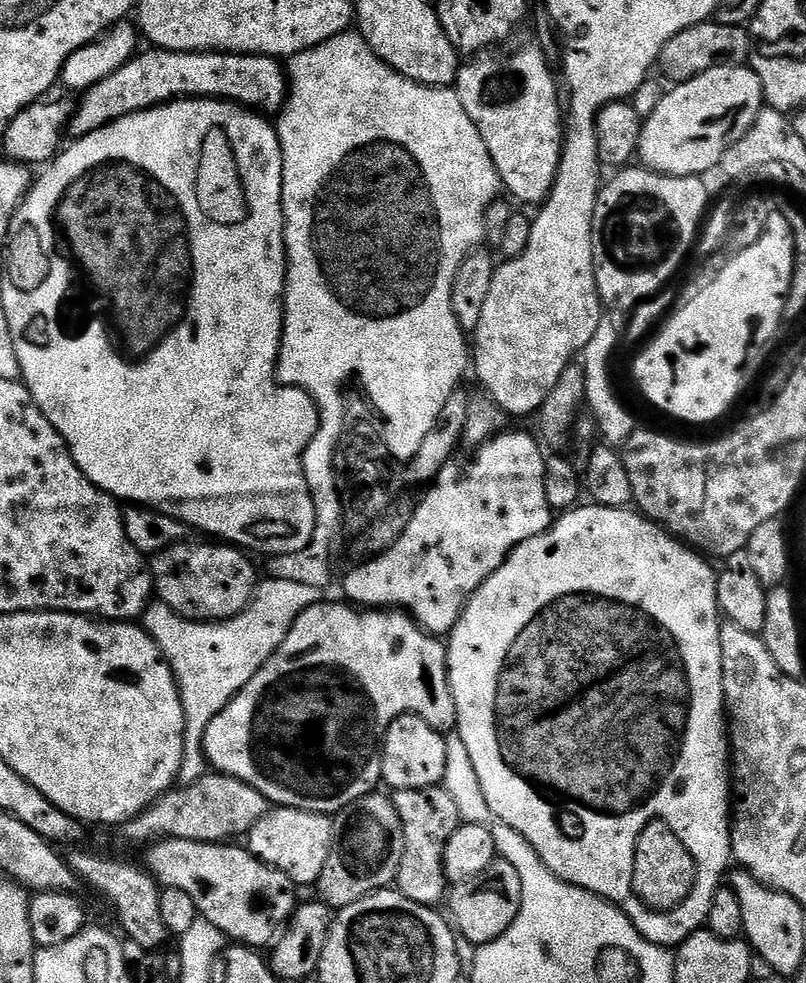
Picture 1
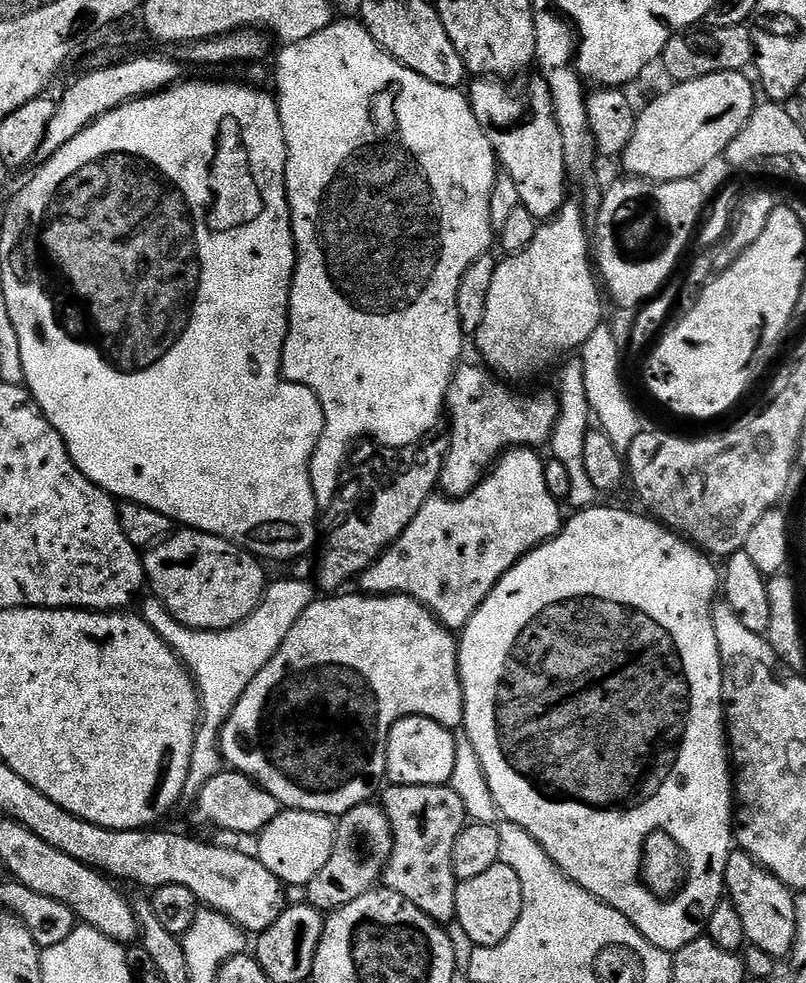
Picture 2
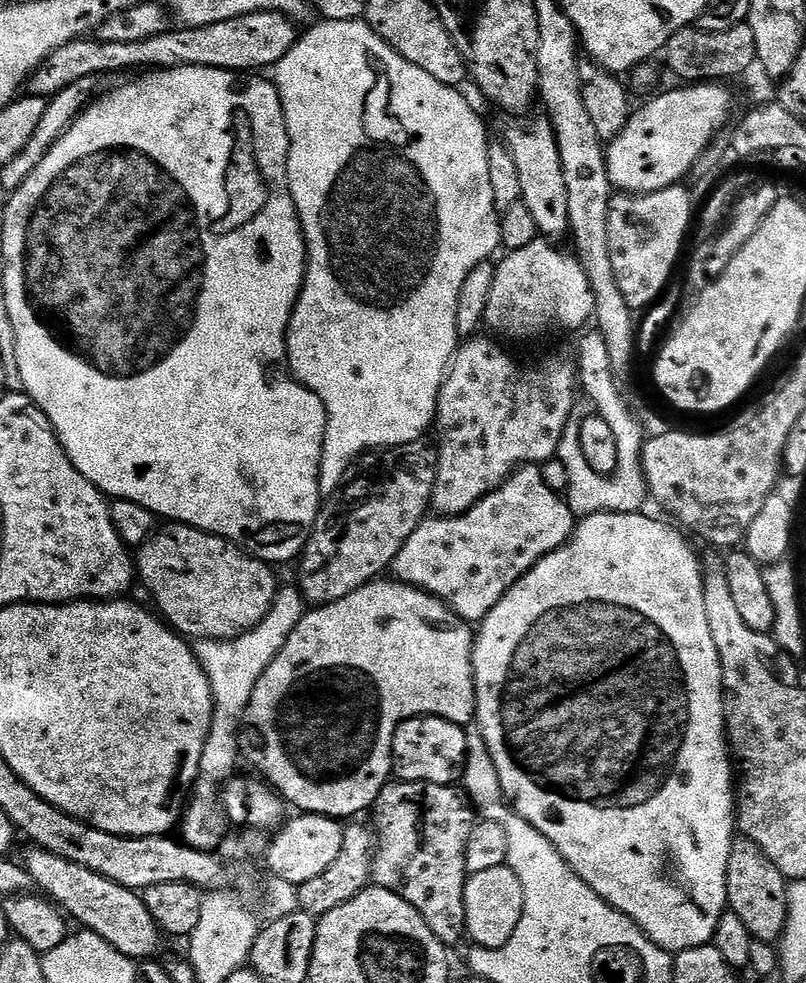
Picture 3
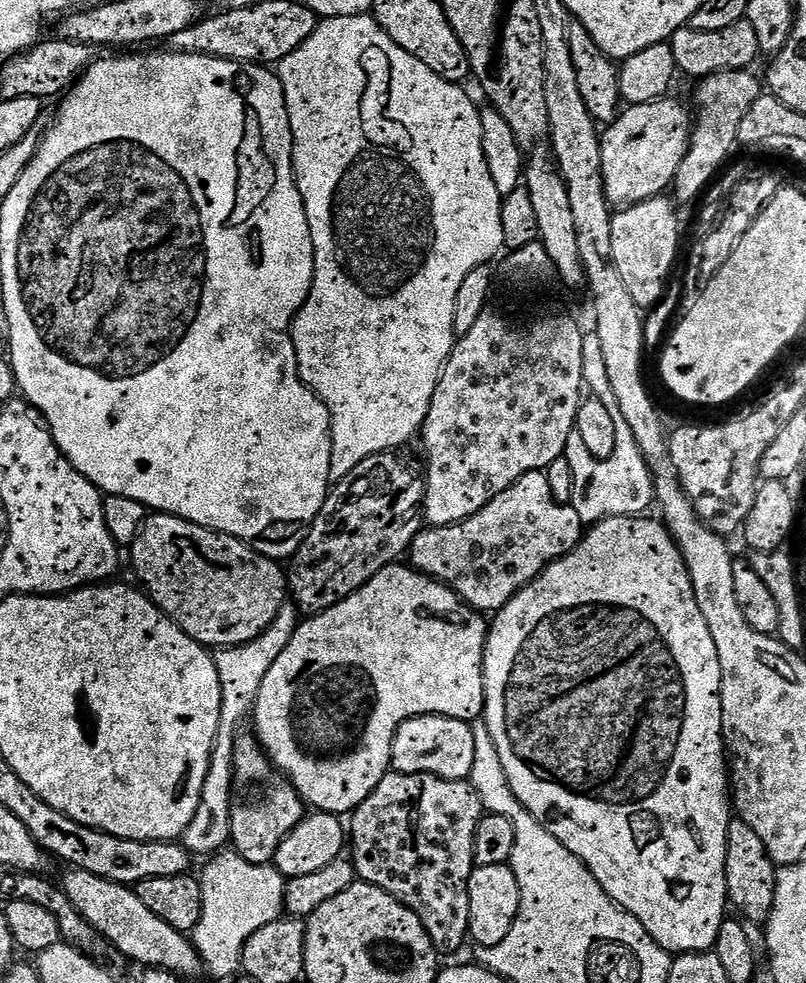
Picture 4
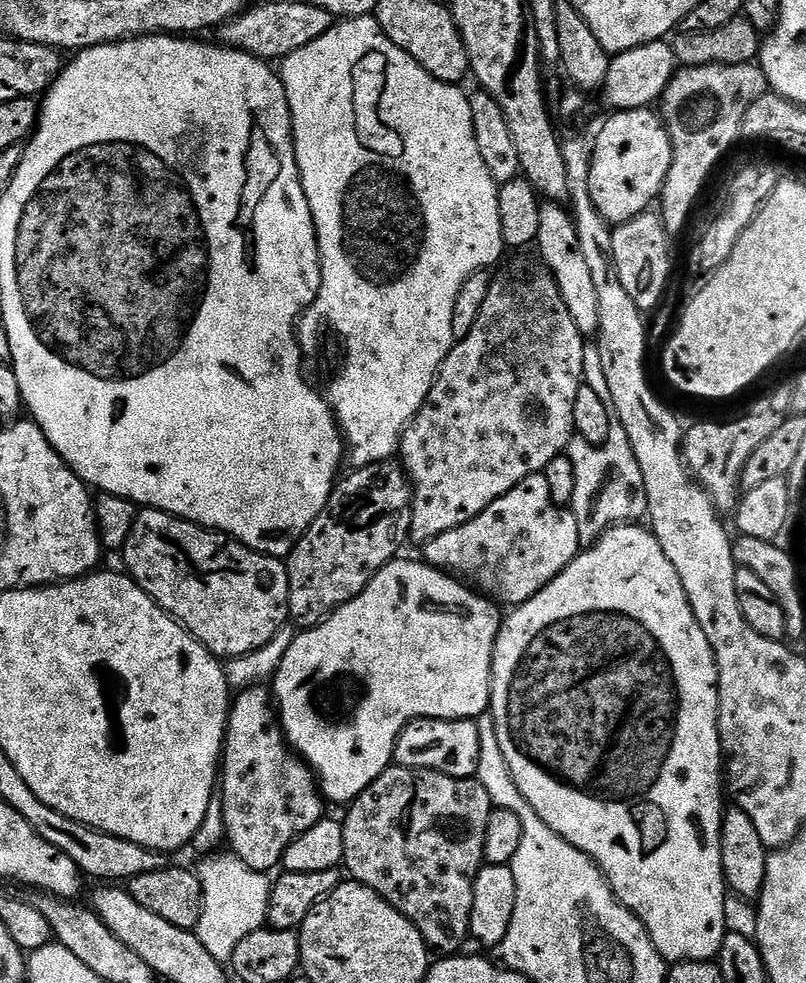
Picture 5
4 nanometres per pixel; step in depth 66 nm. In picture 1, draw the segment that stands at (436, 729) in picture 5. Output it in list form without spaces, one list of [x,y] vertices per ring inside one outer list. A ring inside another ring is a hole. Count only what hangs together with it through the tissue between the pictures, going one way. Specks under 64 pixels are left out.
[[[400,716],[384,735],[380,753],[380,775],[392,790],[418,790],[443,785],[446,774],[446,742],[441,733],[435,732],[425,720],[417,716]]]

